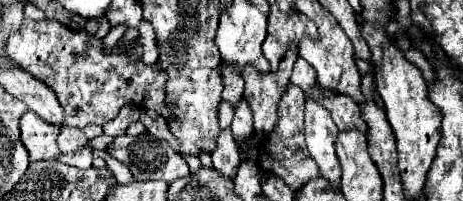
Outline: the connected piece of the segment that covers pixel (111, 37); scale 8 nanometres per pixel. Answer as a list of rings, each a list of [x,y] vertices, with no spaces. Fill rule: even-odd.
[[[117,26],[117,28],[109,30],[109,34],[103,38],[103,50],[111,52],[115,48],[115,44],[119,42],[119,38],[123,36],[123,32],[125,32],[125,26]]]

